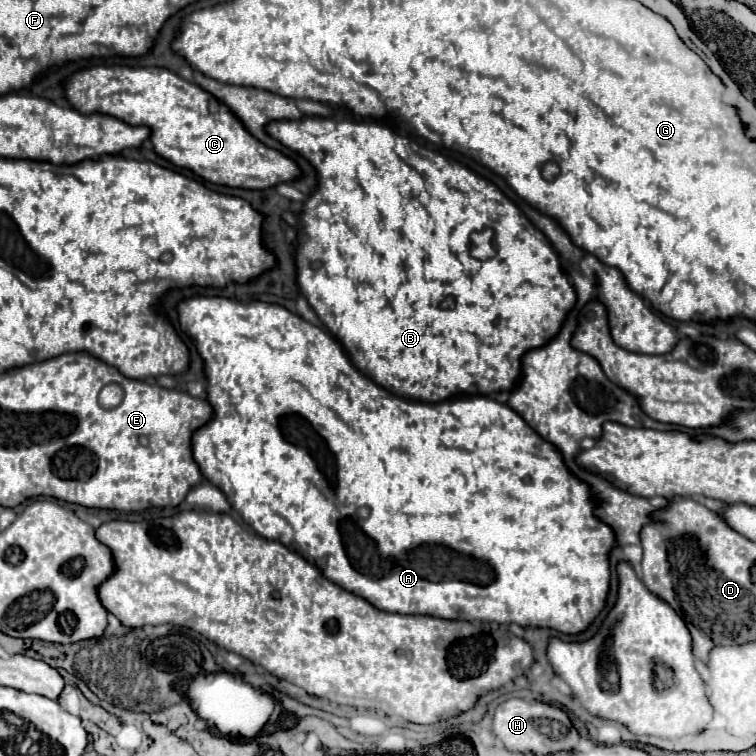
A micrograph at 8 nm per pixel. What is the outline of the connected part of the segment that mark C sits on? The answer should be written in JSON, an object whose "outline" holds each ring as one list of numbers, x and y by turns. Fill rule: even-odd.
{"outline":[[93,65,67,77,63,89,67,101,81,113,99,111,129,125,149,127,149,139,159,157,193,171,209,183,239,189,269,189,299,177,299,167,289,157,255,141,223,103,169,69]]}

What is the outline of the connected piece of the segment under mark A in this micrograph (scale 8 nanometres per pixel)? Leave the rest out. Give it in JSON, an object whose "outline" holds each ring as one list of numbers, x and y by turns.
{"outline":[[191,297,177,305,177,315,181,329,191,337,203,359,207,401,213,407,213,419,191,437,193,459,197,459,203,479,223,491,231,507,257,535,287,545,321,569,329,581,335,581,339,587,371,601,371,605,383,611,403,615,427,613,433,617,459,617,463,621,479,619,501,625,517,623,521,627,551,627,561,633,581,633,599,615,609,591,611,571,607,553,615,545,615,537,611,537,607,525,599,525,591,517,587,485,565,469,555,447,547,445,511,407,483,395,451,397,441,403,405,401,359,373,341,345,325,329,311,325,281,305,263,301,243,303,227,297]]}

